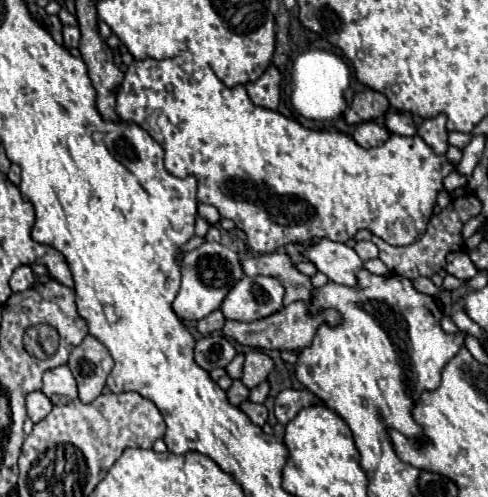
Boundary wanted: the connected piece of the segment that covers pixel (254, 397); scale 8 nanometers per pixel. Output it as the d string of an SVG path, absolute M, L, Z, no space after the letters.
M264 382L264 384L260 384L260 386L256 386L256 388L250 390L248 400L256 402L256 404L262 404L268 398L268 392L270 392L270 386L268 386L268 382Z

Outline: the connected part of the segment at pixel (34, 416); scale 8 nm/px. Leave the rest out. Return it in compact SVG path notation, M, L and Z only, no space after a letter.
M36 390L26 396L26 412L32 422L40 422L50 410L52 410L52 402L46 398L44 392Z

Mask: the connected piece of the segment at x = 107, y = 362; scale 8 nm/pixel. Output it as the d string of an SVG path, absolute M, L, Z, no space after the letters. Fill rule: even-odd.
M86 336L84 342L72 350L68 366L78 382L78 398L82 402L92 402L102 394L114 360L98 338Z

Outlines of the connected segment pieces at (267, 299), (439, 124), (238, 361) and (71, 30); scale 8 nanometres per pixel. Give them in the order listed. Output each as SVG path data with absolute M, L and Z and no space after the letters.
M244 276L228 292L220 310L226 320L252 322L278 312L282 298L284 286L274 276Z
M440 114L440 116L436 116L436 118L424 120L424 124L418 128L418 136L424 138L424 142L426 142L436 154L446 154L446 150L448 150L446 116Z
M236 354L234 356L234 360L226 366L226 374L230 376L230 378L240 378L242 376L242 362L244 362L244 354Z
M64 26L64 46L66 48L76 48L80 42L80 28L78 26Z

